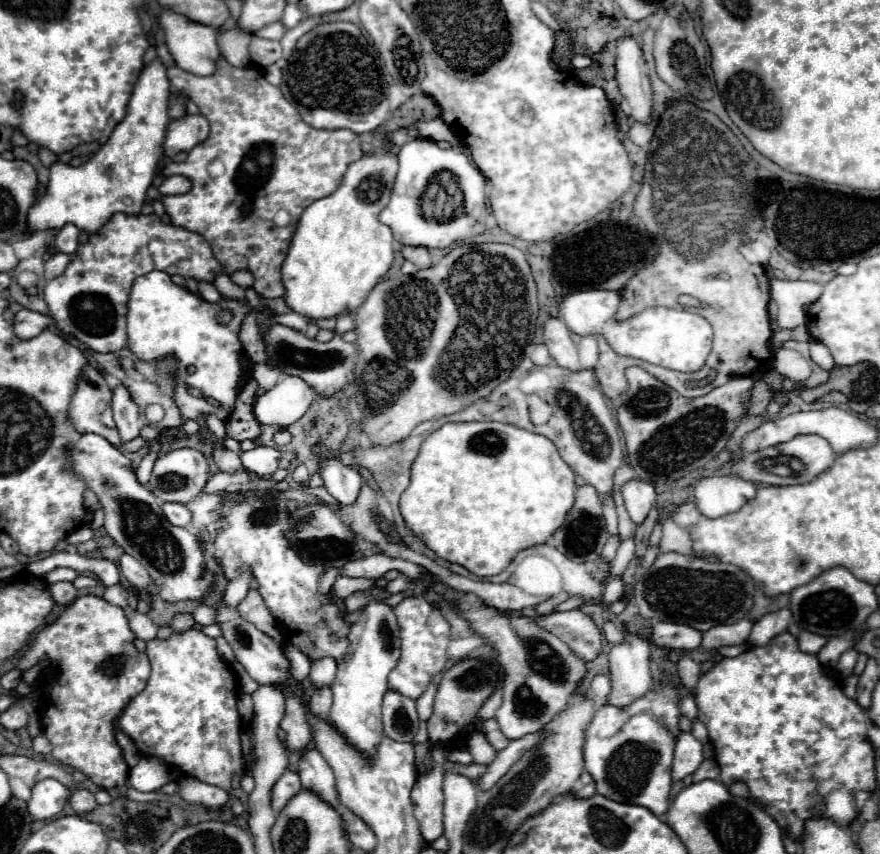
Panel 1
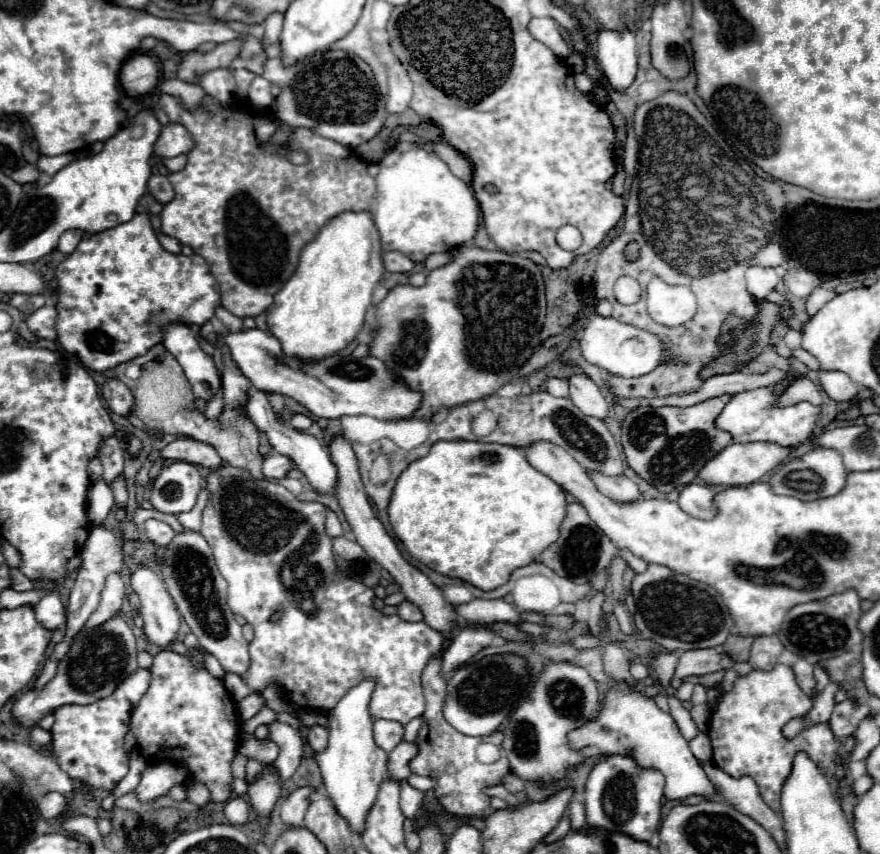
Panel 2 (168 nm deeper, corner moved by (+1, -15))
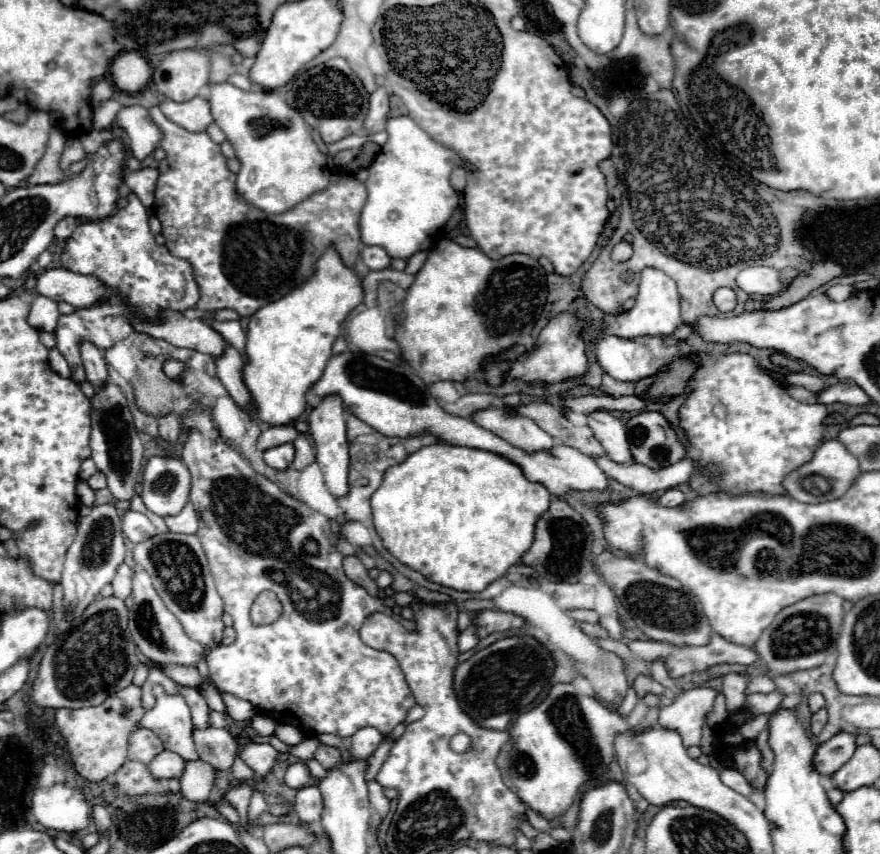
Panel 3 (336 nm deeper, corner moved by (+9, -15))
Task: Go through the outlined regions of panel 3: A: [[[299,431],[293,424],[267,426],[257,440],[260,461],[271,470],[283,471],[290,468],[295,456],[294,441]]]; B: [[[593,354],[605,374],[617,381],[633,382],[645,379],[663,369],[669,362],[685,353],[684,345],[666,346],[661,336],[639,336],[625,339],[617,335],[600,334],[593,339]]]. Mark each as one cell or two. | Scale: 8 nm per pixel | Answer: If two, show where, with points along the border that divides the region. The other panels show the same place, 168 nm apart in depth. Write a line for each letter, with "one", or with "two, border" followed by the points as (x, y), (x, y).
A: two, border (290, 443), (285, 442), (278, 446), (272, 446), (261, 454)
B: one

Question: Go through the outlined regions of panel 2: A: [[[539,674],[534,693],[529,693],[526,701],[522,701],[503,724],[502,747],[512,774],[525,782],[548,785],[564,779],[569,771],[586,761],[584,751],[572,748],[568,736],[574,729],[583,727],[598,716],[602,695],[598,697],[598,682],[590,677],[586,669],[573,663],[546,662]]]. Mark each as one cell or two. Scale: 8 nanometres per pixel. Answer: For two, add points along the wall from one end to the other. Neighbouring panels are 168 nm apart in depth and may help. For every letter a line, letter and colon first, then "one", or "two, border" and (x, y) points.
A: one

